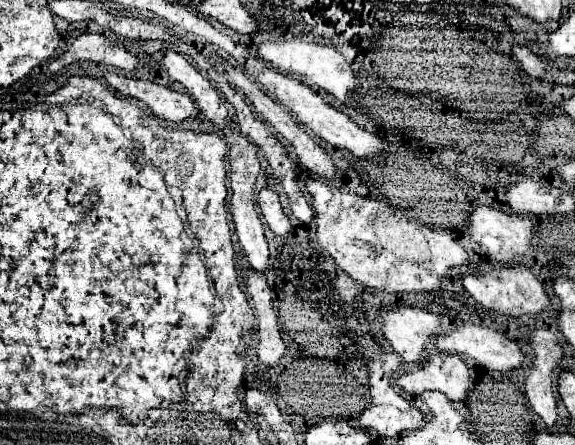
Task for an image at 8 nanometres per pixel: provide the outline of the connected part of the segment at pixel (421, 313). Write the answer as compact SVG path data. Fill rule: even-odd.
M396 305L382 309L382 333L406 363L420 363L428 355L426 343L442 333L442 325L436 315L424 309Z

